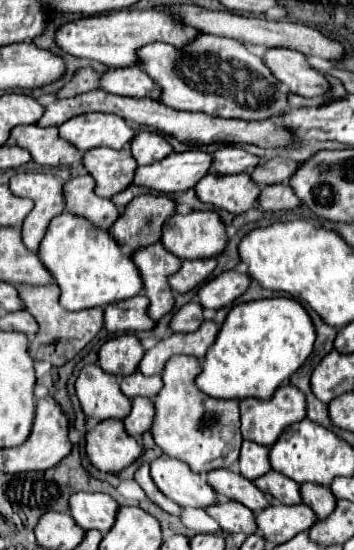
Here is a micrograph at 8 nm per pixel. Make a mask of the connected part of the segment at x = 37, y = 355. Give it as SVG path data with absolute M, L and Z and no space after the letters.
M18 285L18 295L24 303L24 309L36 319L38 331L34 337L30 337L28 353L34 361L50 361L52 365L60 367L66 361L70 361L78 351L82 351L102 329L104 321L104 309L82 309L82 311L66 311L58 305L58 289L56 285Z

